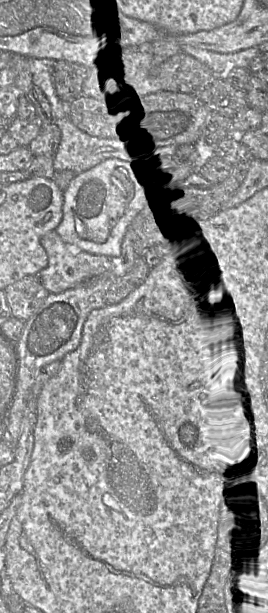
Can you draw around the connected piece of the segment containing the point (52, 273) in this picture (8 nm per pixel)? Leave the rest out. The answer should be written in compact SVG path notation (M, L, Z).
M55 230L46 233L40 243L48 255L48 265L36 275L50 294L62 293L111 271L111 258L67 244Z

